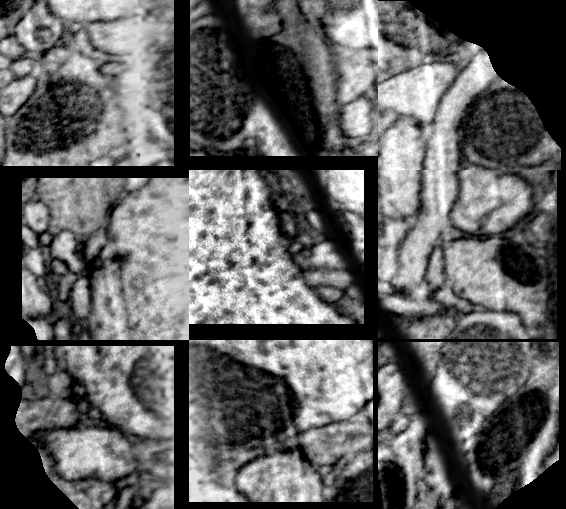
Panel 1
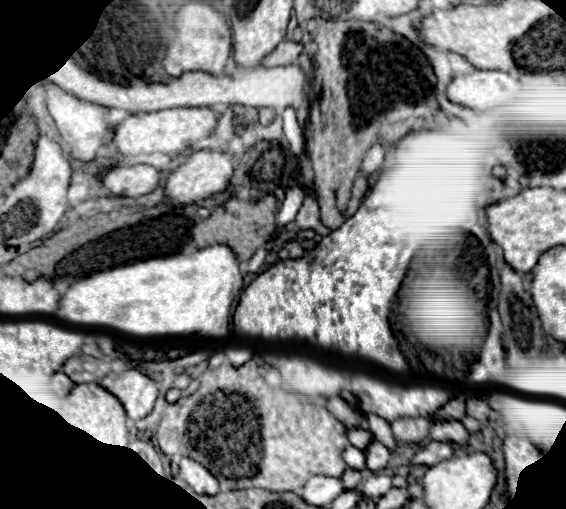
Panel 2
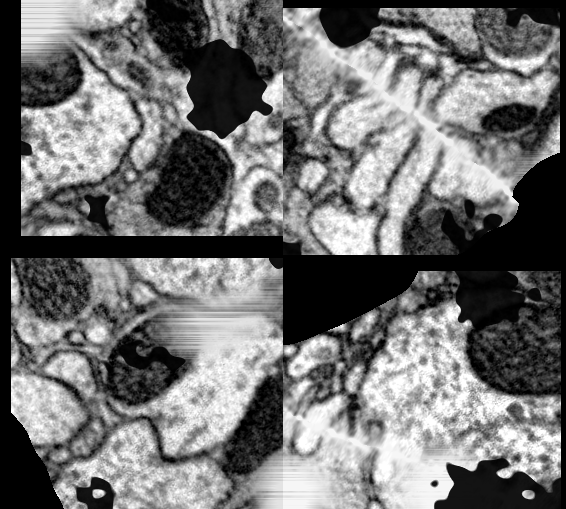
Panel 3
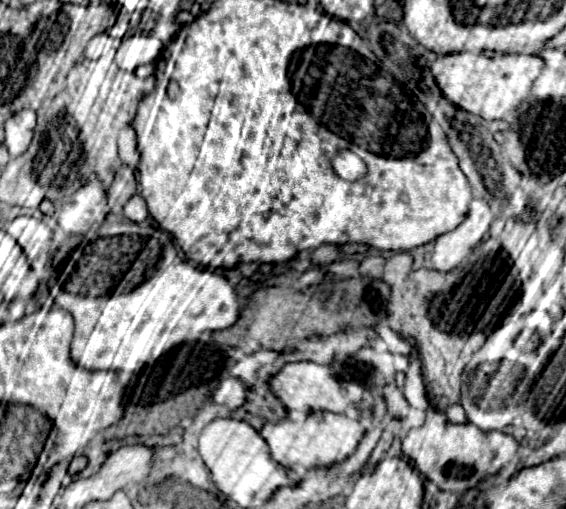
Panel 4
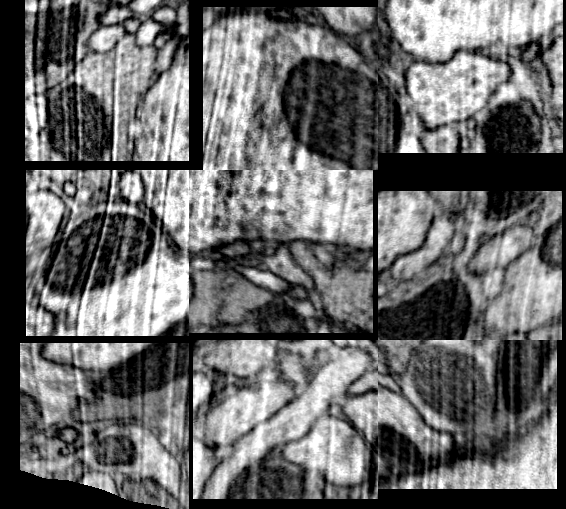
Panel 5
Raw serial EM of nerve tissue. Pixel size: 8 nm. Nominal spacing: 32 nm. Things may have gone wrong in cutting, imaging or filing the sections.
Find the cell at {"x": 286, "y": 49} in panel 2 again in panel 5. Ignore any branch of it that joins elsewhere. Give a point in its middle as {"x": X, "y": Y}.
{"x": 372, "y": 382}

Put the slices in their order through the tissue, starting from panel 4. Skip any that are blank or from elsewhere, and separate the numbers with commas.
4, 3, 1, 5, 2

